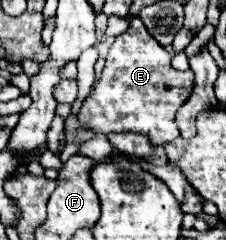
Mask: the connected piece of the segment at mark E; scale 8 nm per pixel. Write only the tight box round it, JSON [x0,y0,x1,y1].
[78,16,192,146]

